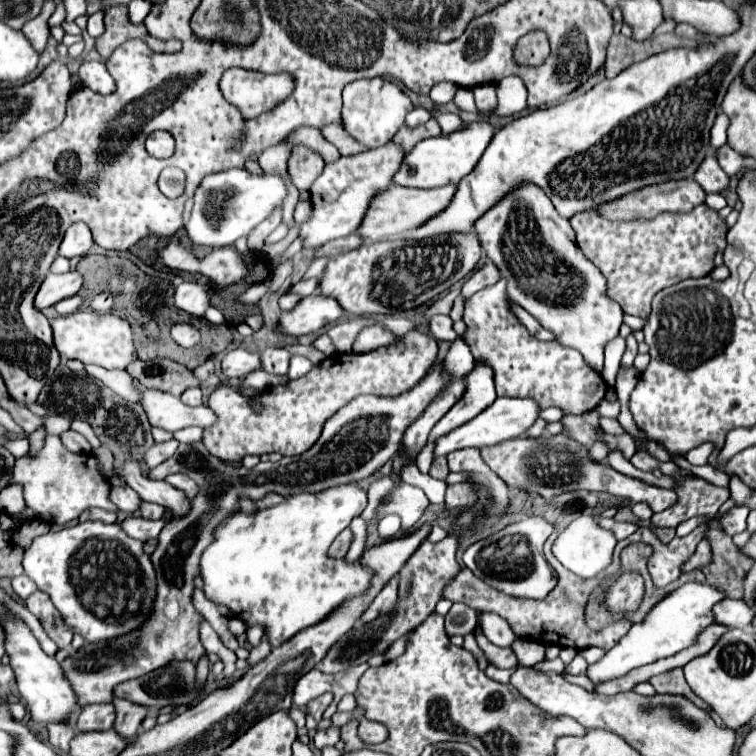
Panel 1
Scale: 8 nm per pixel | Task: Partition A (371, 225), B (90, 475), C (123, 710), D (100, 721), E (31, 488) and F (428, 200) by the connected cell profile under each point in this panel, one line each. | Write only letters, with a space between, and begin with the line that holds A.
A F
B E
C
D

